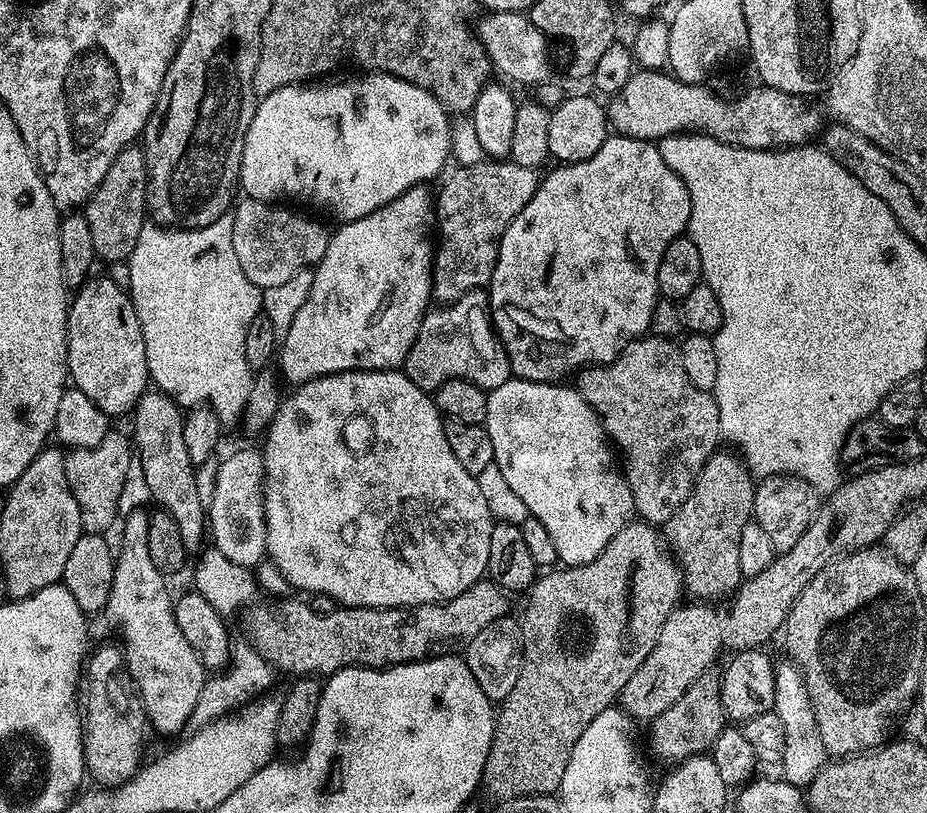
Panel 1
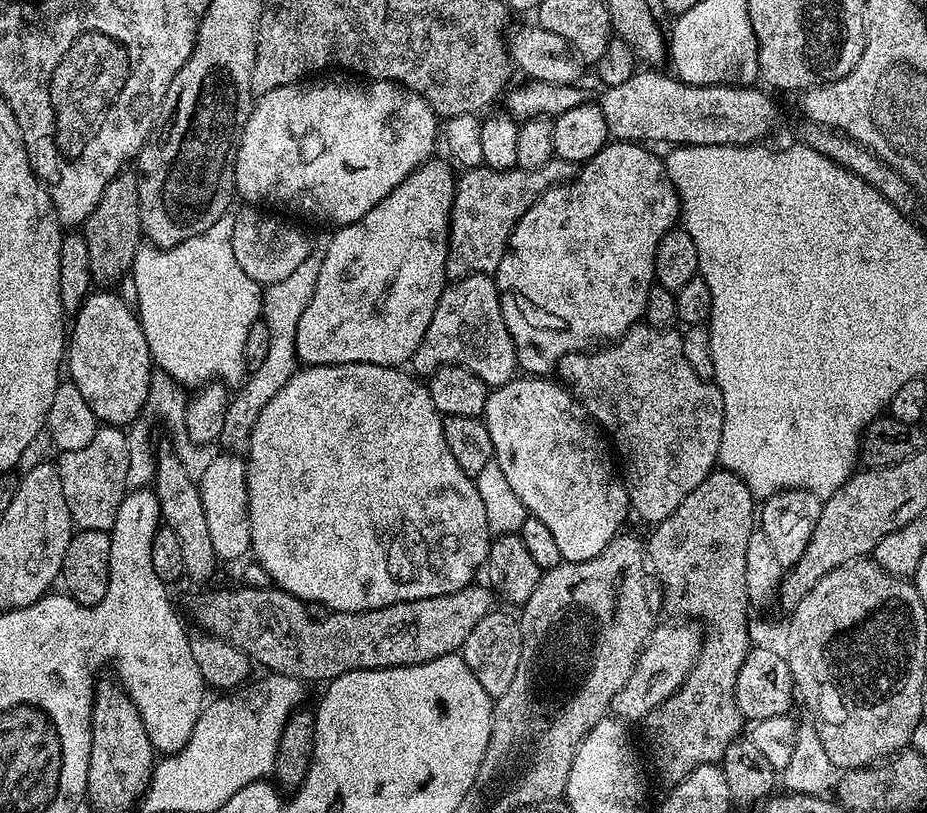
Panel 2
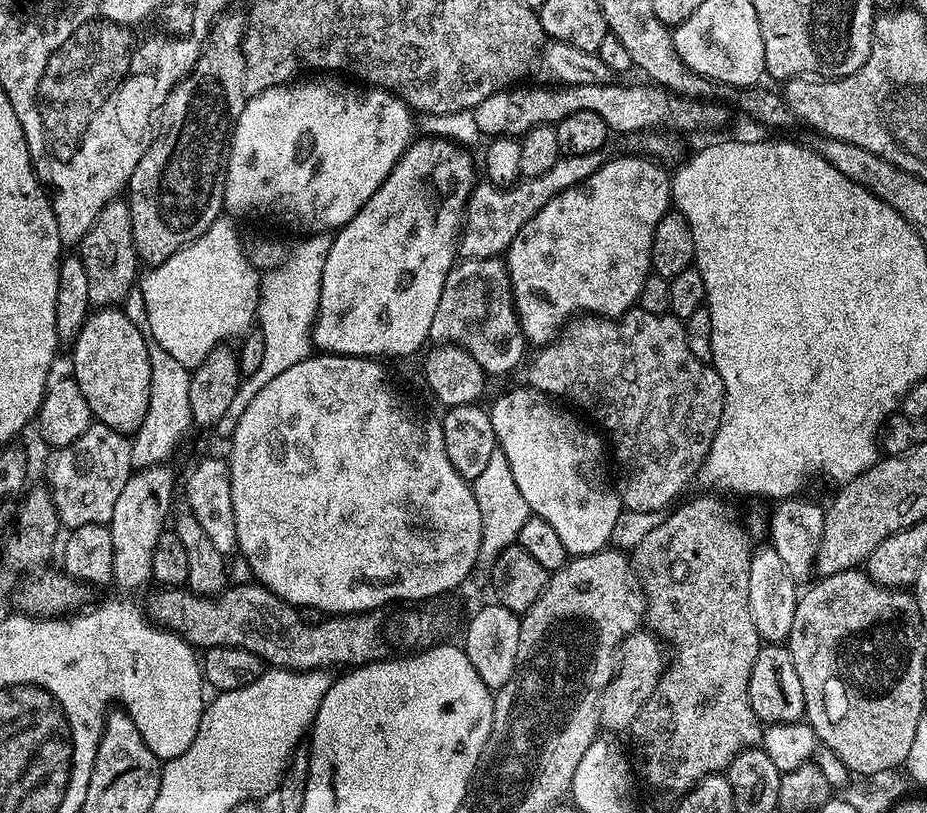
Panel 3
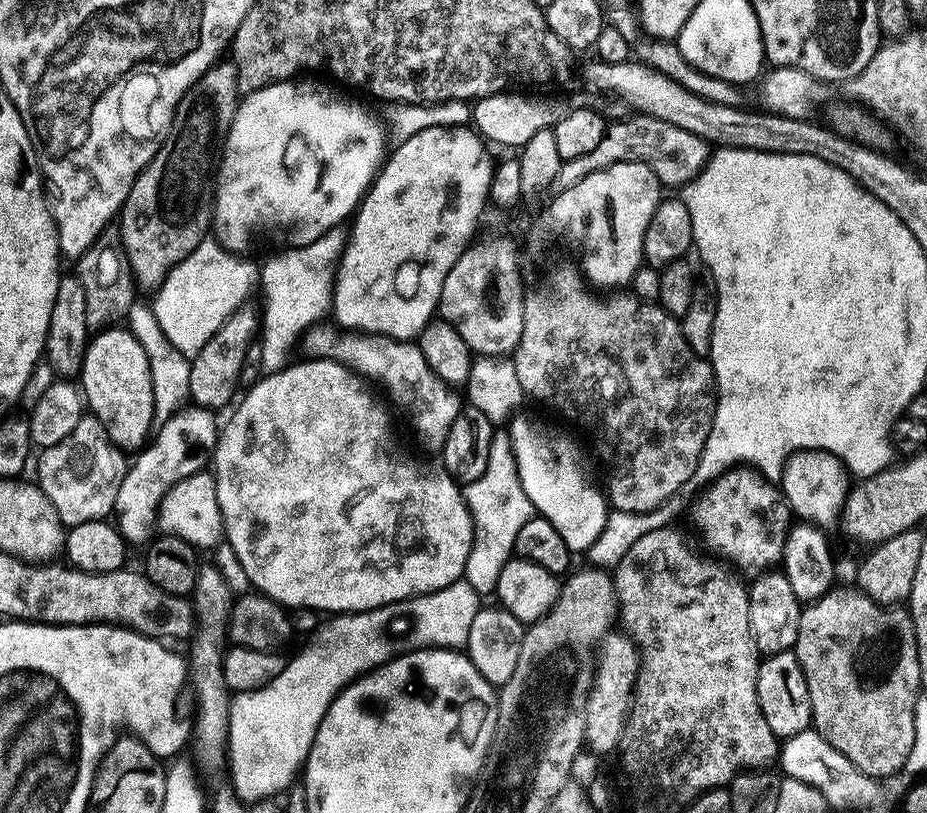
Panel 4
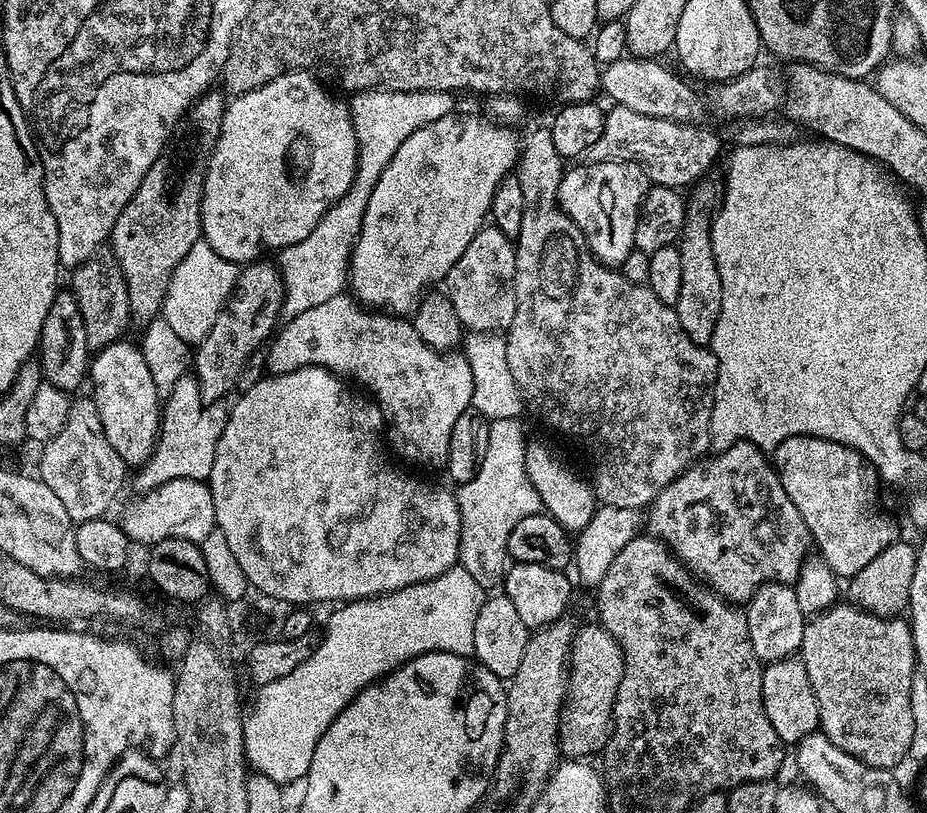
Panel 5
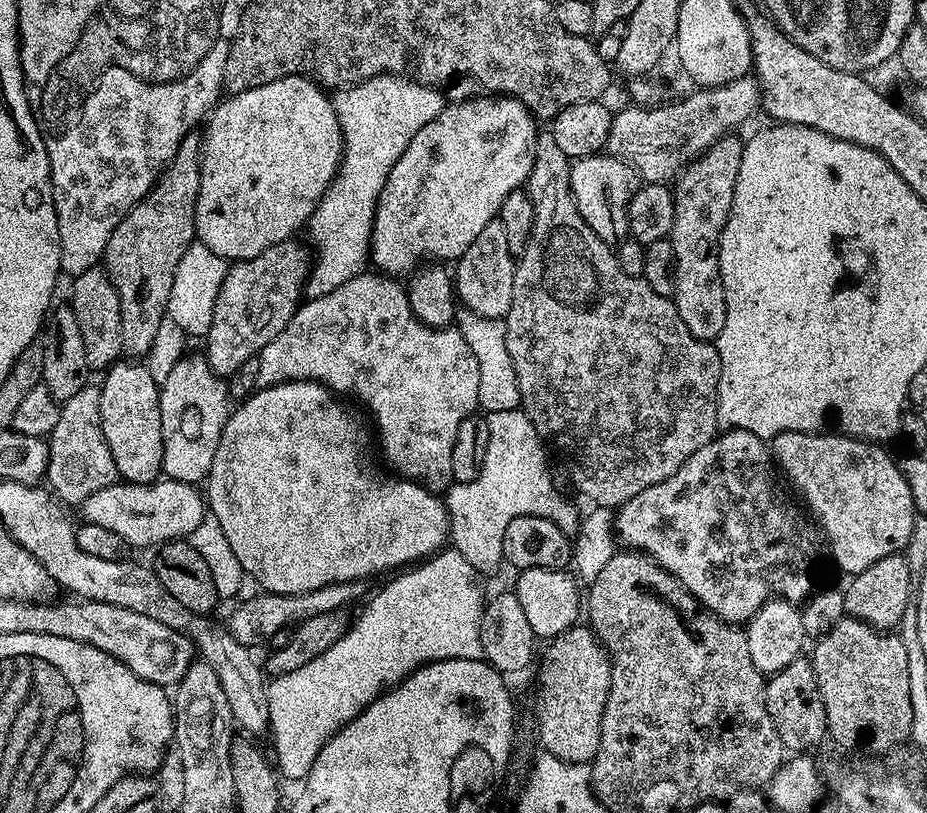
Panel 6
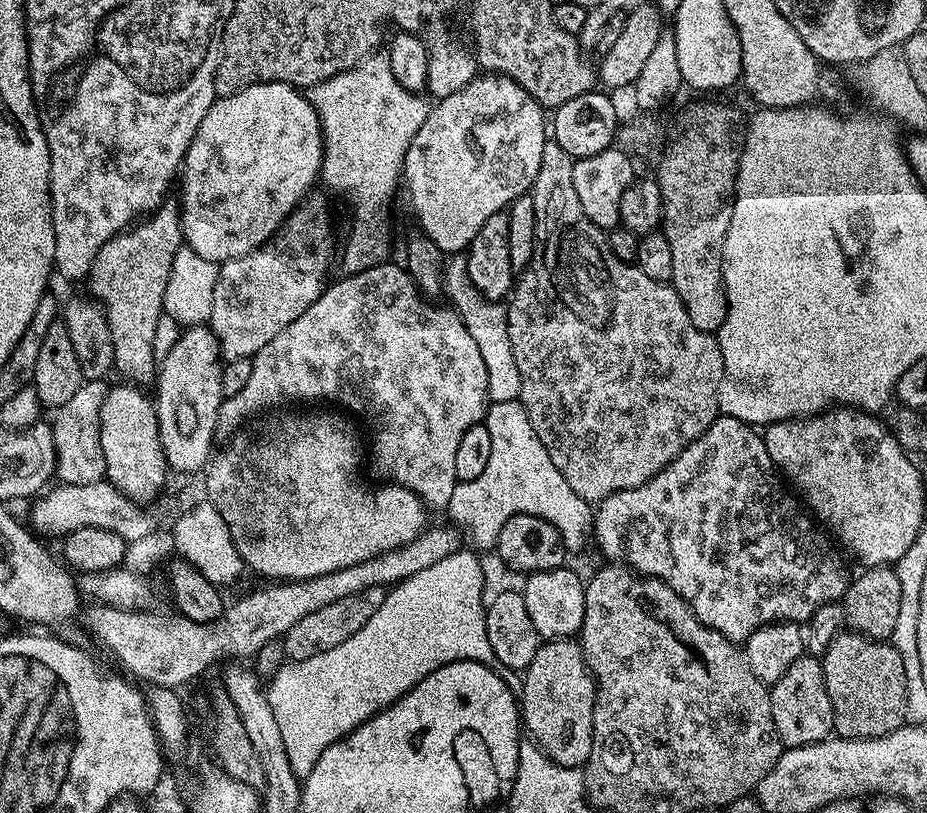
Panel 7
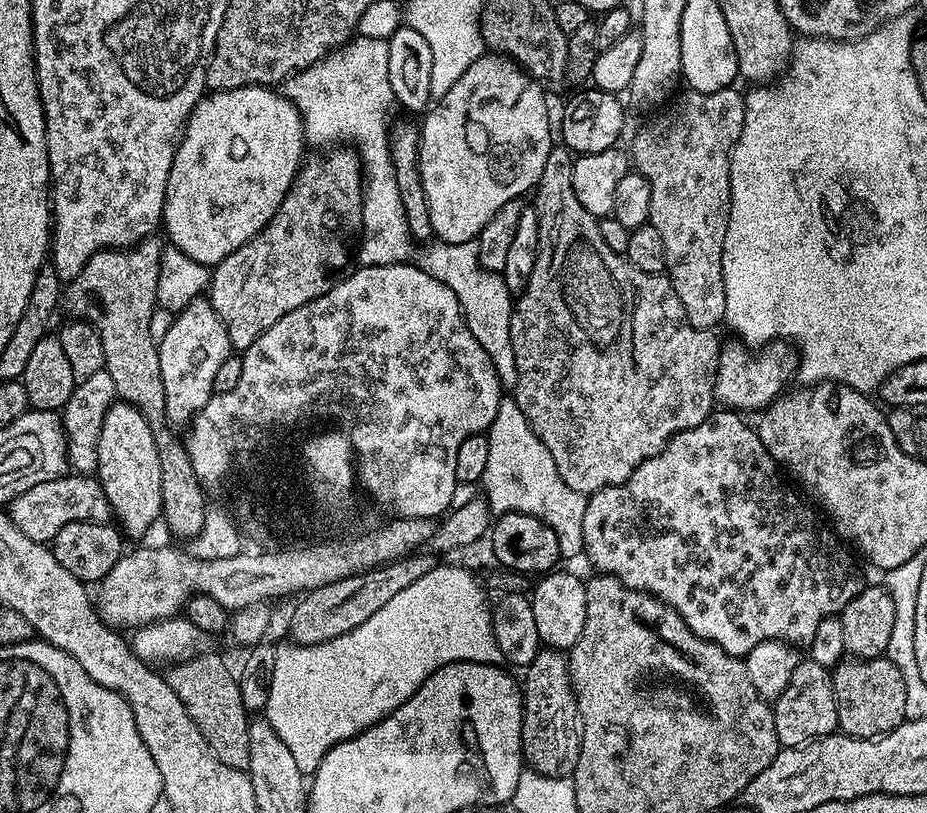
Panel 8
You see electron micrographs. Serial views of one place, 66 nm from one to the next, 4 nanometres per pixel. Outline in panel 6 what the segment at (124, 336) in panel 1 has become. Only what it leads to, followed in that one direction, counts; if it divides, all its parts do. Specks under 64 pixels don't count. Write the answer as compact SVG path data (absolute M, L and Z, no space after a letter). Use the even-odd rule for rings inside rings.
M117 362L107 369L104 384L99 385L102 434L106 434L106 446L110 446L110 454L114 454L119 479L130 484L151 484L161 475L164 466L160 384L143 363L124 363Z

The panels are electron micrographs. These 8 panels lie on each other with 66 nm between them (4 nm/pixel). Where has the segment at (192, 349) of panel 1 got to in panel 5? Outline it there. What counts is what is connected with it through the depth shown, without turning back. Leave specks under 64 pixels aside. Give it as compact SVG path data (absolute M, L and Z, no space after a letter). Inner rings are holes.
M203 238L194 242L194 246L190 246L190 254L186 254L186 258L182 258L182 262L178 262L178 266L170 278L170 286L166 290L162 316L166 322L170 322L171 329L178 334L178 337L184 339L189 346L195 346L202 338L206 338L210 326L214 326L214 318L218 318L218 314L232 296L237 275L237 265L222 258L222 254L218 254L218 250L214 250Z

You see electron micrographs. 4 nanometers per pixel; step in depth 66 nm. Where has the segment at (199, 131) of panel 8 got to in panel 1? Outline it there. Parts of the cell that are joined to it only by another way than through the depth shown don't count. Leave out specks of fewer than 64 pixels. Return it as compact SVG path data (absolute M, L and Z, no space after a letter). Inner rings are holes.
M374 72L371 74L360 74L357 80L340 80L337 84L320 84L324 82L305 82L302 84L291 84L282 86L282 90L274 90L274 94L263 97L257 103L256 113L246 130L244 149L240 159L239 187L244 188L243 195L254 200L266 200L269 202L283 201L283 196L297 196L304 204L313 204L316 208L325 208L336 216L341 216L341 221L347 222L357 220L398 198L406 190L417 186L427 185L427 180L432 180L444 168L444 163L450 160L451 134L453 121L449 113L426 90L414 86L397 76L387 76L385 72Z

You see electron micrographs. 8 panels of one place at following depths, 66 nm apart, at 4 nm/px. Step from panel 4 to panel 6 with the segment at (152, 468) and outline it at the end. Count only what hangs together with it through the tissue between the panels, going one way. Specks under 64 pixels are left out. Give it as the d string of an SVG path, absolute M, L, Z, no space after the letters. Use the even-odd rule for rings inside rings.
M185 354L181 357L174 366L174 370L171 370L166 380L160 384L160 413L162 414L162 442L164 443L163 475L169 480L185 480L193 486L207 481L210 462L214 462L214 450L218 450L218 438L222 438L222 430L230 415L227 383L216 376L214 370L210 370L207 355Z

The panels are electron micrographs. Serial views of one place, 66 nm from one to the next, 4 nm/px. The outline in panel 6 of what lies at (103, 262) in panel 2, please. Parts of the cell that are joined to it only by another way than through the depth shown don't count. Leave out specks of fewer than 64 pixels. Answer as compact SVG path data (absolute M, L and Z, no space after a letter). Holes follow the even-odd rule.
M100 266L78 274L71 283L70 307L74 310L74 318L78 318L78 330L82 332L82 343L86 345L86 362L93 373L103 373L121 359L124 347L118 290L114 290L108 273Z

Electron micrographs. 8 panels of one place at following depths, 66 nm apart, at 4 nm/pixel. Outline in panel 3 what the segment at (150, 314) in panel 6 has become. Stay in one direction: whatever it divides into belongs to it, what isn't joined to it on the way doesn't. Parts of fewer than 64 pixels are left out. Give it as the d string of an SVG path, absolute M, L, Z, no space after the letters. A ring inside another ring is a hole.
M225 11L216 17L212 31L200 53L198 62L179 80L166 98L162 115L158 120L158 131L152 145L142 154L142 162L134 166L126 189L130 210L130 226L134 230L134 246L137 257L145 265L161 264L170 254L184 248L198 238L225 211L224 183L228 167L228 145L232 143L232 132L244 109L249 94L246 90L246 58L244 57L244 31L246 16L242 11Z

